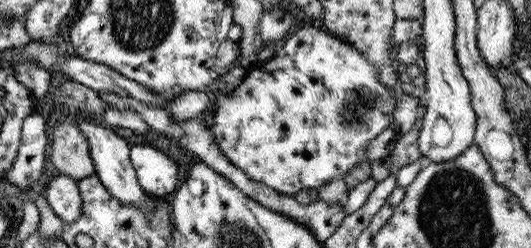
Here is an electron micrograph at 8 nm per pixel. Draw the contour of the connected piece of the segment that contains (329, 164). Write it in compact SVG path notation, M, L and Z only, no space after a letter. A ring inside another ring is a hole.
M312 22L305 27L301 25L296 33L288 35L276 50L277 53L269 60L252 66L247 71L247 77L242 79L242 83L240 83L230 95L220 95L216 100L217 107L215 115L213 116L211 130L214 137L216 137L214 139L216 140L216 145L222 150L224 157L228 158L230 164L236 164L236 168L248 174L250 178L260 181L282 194L294 196L304 189L318 189L321 185L336 177L342 177L344 179L348 171L363 159L368 159L366 156L366 147L372 139L378 137L378 135L394 121L392 115L396 101L392 96L392 89L384 87L384 85L378 81L380 71L378 71L362 53L358 53L349 42L346 42L346 39L332 35L332 33L329 33L324 28L320 29L320 27L312 26Z

